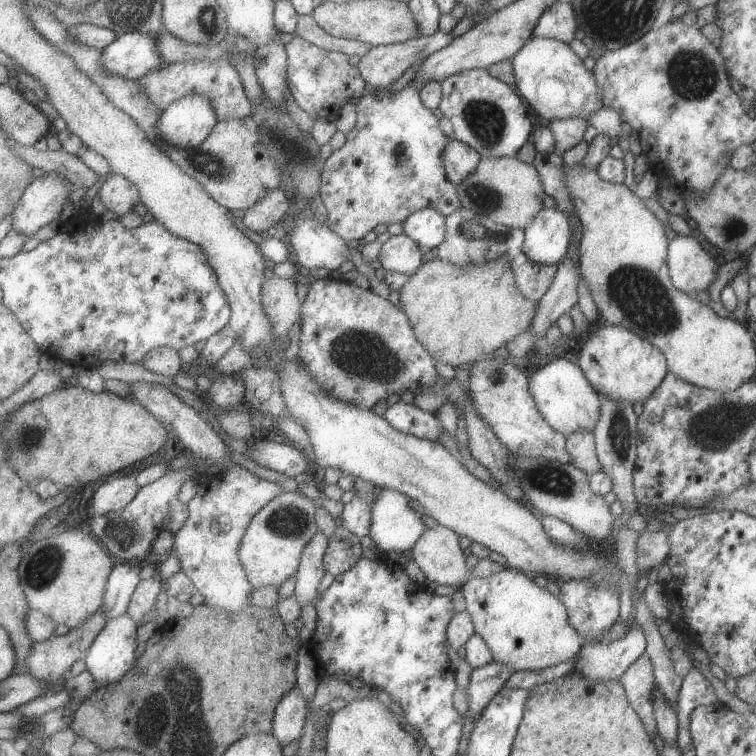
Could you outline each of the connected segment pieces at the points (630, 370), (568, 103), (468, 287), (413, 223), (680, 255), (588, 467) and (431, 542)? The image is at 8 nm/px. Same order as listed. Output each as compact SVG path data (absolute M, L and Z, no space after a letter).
M602 323L580 350L578 367L600 396L632 404L646 401L669 374L663 353L649 341L619 325Z
M532 36L523 48L512 57L512 67L516 78L515 88L531 104L532 108L546 120L552 121L569 117L581 117L588 120L592 112L604 107L593 72L584 67L583 60L565 42L560 42L555 38L536 38Z
M506 256L482 265L460 265L439 258L423 265L421 270L414 274L413 280L401 290L401 301L411 319L412 327L416 330L420 342L442 367L469 365L471 362L476 363L482 358L496 355L506 348L509 341L529 331L539 310L539 304L522 294L513 272Z
M434 207L420 210L404 224L404 232L412 236L425 250L439 248L447 240L448 216Z
M671 235L667 249L669 276L677 290L692 297L707 290L720 266L694 236Z
M578 430L567 435L567 450L572 456L572 465L588 475L601 471L595 452L595 437L592 431Z
M440 524L436 528L428 528L418 544L413 548L413 556L426 572L431 585L441 584L460 589L465 580L472 579L473 569L468 566L468 556L460 544L461 535L452 528Z

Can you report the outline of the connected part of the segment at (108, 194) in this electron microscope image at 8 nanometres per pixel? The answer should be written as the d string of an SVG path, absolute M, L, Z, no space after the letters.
M112 173L100 191L105 206L115 213L117 218L126 216L143 203L141 191L135 183L124 176Z

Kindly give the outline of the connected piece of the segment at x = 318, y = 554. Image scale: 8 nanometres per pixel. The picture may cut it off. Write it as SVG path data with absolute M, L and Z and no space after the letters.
M321 531L308 546L308 550L304 552L302 566L297 574L298 580L295 590L302 608L306 608L312 602L316 604L319 600L318 588L320 588L328 570L326 568L326 556L328 556L330 545L331 538L328 538Z

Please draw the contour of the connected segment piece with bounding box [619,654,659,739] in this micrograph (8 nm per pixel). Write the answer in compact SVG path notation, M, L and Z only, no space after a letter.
M642 654L619 680L626 691L630 706L640 716L648 736L653 739L659 734L652 706L653 688L656 686L654 677L654 668L650 658Z

